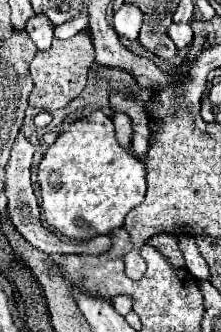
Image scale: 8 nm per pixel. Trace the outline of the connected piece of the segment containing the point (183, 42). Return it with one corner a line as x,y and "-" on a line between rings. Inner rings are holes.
173,23
167,29
167,33
173,39
173,43
177,45
177,49
187,49
191,45
191,41
193,41
193,29
191,29
191,25
175,25

